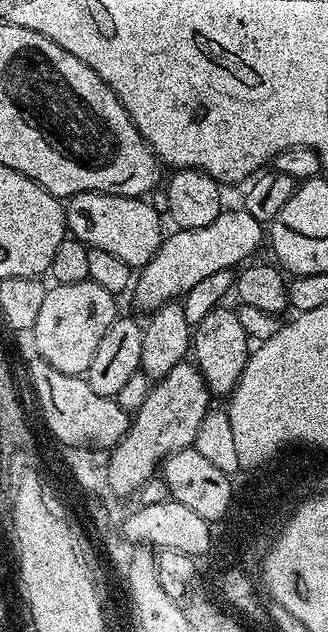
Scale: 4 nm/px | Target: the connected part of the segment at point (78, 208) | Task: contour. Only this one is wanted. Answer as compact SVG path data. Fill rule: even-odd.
M90 190L70 199L66 203L65 213L70 237L84 242L92 250L110 252L133 268L141 268L146 262L153 260L165 237L158 212L143 198L98 194Z

